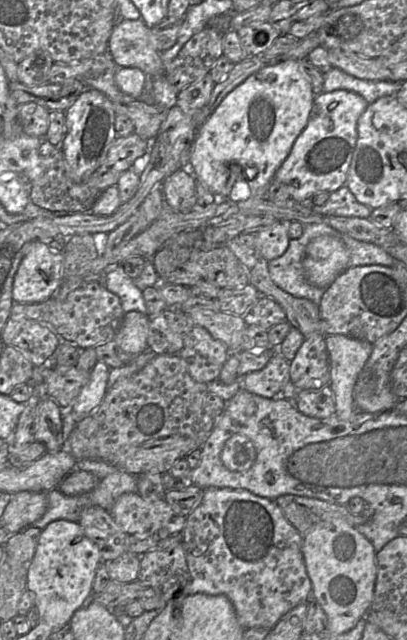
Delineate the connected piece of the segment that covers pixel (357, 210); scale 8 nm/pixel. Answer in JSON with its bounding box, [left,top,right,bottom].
[300,185,372,219]

